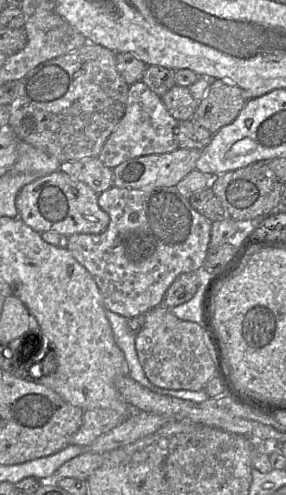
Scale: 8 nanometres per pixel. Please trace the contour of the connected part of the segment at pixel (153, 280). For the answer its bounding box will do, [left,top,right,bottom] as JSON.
[66,186,212,319]

